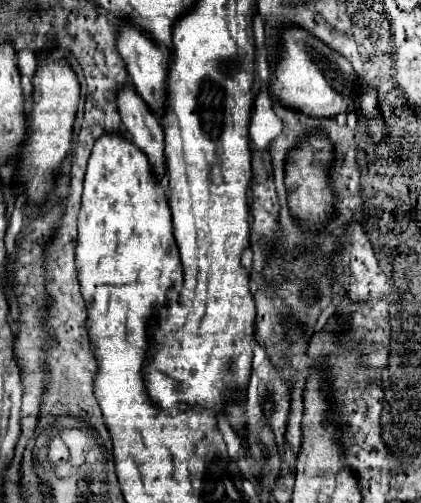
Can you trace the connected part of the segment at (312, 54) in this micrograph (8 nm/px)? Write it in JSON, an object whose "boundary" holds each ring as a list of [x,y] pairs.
{"boundary":[[[290,27],[282,33],[282,47],[282,57],[268,79],[270,91],[282,105],[302,111],[310,117],[336,117],[356,109],[368,117],[372,141],[378,143],[384,137],[386,129],[380,119],[376,91],[366,81],[354,77],[354,69],[344,57],[330,53],[322,41],[314,41],[314,37],[306,37],[306,33],[298,33],[298,29]]]}

